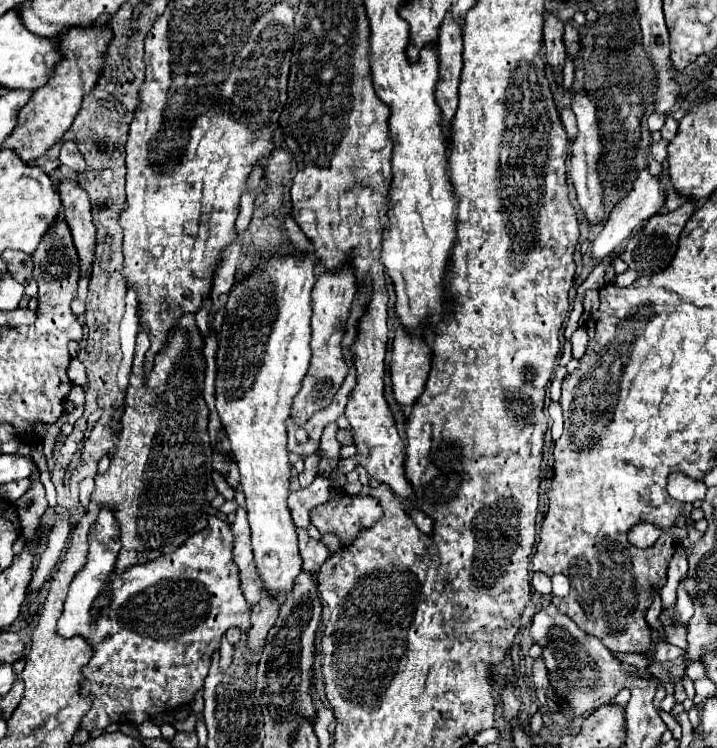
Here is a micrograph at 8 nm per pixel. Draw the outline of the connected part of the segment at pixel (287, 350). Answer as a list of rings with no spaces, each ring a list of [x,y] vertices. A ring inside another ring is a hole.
[[[314,254],[306,256],[272,256],[266,260],[264,270],[256,270],[244,282],[236,284],[230,290],[224,322],[218,334],[218,352],[216,352],[216,410],[222,422],[222,428],[228,434],[232,458],[240,470],[240,484],[246,494],[246,510],[252,528],[252,548],[256,556],[258,572],[262,574],[264,588],[268,596],[278,594],[282,600],[290,594],[294,578],[302,570],[302,560],[298,554],[296,526],[290,518],[286,506],[288,488],[290,488],[290,460],[286,448],[286,420],[290,416],[290,406],[294,396],[300,390],[302,378],[306,376],[310,364],[310,292],[316,282],[316,258]]]

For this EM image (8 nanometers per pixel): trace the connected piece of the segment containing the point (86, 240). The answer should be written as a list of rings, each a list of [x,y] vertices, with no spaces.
[[[64,180],[58,192],[64,206],[64,218],[70,226],[70,232],[82,262],[80,276],[84,276],[94,264],[94,248],[96,248],[96,228],[92,224],[88,194],[76,182],[70,182],[70,180]]]

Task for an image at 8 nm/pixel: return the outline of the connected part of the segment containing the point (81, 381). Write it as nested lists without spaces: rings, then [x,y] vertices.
[[[72,358],[72,360],[70,360],[70,366],[68,366],[68,378],[70,378],[70,382],[72,382],[74,386],[86,388],[86,384],[88,384],[86,368],[84,368],[84,364],[82,364],[78,358]]]

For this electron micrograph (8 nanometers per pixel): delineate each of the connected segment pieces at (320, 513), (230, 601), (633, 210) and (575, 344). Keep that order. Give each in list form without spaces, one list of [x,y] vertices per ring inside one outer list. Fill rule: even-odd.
[[[344,496],[331,498],[326,504],[316,506],[310,516],[320,534],[334,532],[344,546],[350,546],[358,532],[362,532],[366,526],[372,526],[382,516],[382,506],[378,506],[372,496]]]
[[[100,510],[98,520],[90,528],[90,550],[86,564],[74,576],[60,616],[60,634],[64,638],[82,636],[94,650],[92,672],[84,672],[84,678],[98,678],[98,684],[102,684],[102,676],[108,678],[120,670],[120,700],[92,700],[92,708],[80,724],[80,728],[88,732],[94,728],[106,728],[112,722],[140,726],[154,714],[176,712],[178,708],[188,706],[194,694],[204,686],[212,654],[220,648],[226,630],[238,628],[246,632],[250,628],[250,608],[242,598],[238,568],[232,560],[232,530],[228,522],[212,516],[206,530],[192,534],[176,552],[144,564],[128,566],[120,576],[114,574],[118,550],[120,526],[110,510]],[[102,590],[110,590],[112,602],[104,606],[96,618],[92,618],[90,610],[94,608],[96,594],[102,594]]]
[[[648,170],[638,172],[638,178],[634,180],[632,190],[628,192],[628,196],[624,200],[620,200],[614,206],[610,218],[604,224],[604,230],[594,240],[594,244],[592,244],[592,258],[604,258],[604,256],[612,254],[624,240],[630,238],[630,234],[632,234],[634,228],[638,228],[642,222],[646,222],[648,218],[652,218],[654,214],[658,214],[658,210],[666,204],[666,198],[668,198],[668,194],[666,194],[664,186],[660,184],[660,176],[652,176]]]
[[[580,326],[574,334],[572,334],[572,358],[580,360],[586,352],[586,344],[588,344],[588,332],[584,326]]]

